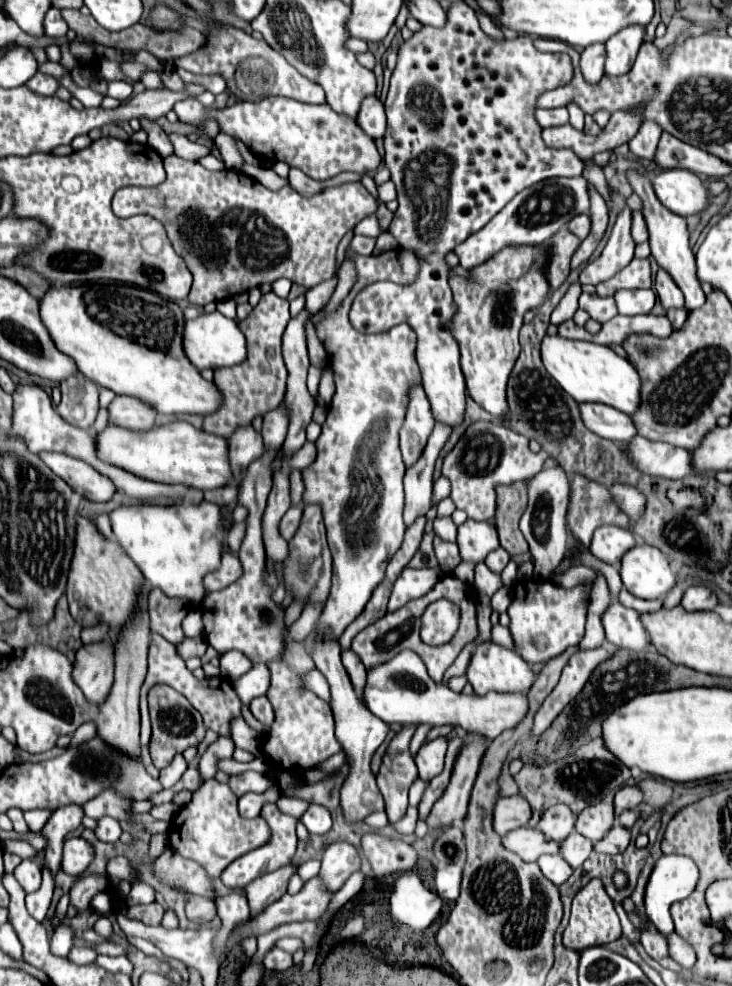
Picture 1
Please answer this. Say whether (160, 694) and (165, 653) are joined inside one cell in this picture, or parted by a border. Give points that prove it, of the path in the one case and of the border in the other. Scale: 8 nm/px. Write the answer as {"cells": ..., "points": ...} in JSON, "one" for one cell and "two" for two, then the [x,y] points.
{"cells":"two","points":[[148,694],[156,684],[171,686],[182,696],[185,696],[188,702],[200,712],[204,726],[207,729]]}

